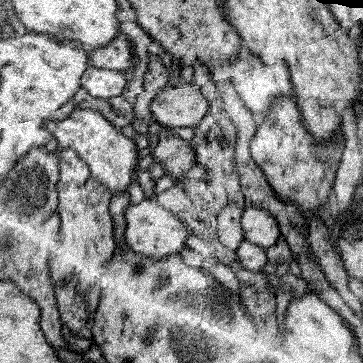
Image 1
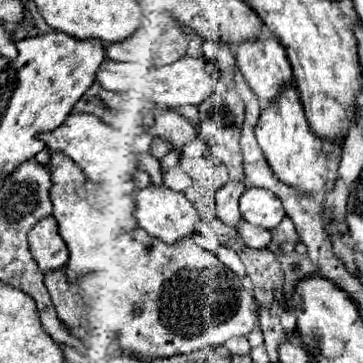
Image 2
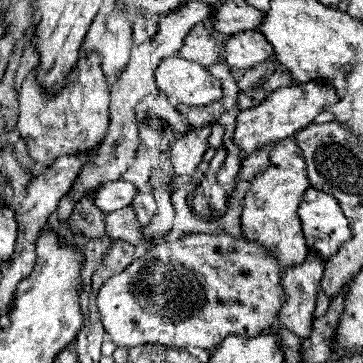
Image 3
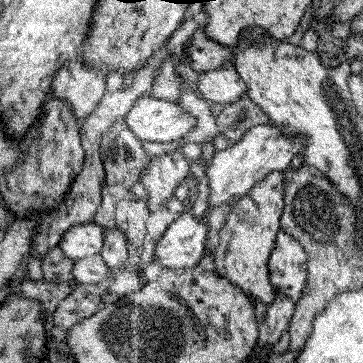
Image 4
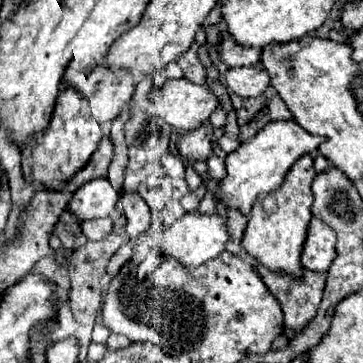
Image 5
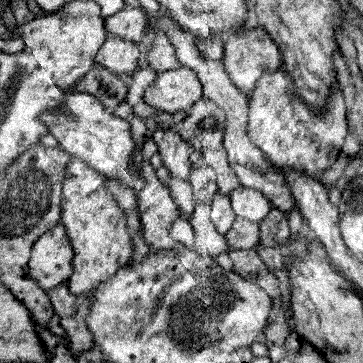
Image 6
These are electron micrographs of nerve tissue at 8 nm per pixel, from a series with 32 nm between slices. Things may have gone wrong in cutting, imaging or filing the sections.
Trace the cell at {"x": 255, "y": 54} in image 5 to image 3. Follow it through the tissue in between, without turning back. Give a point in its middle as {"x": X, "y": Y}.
{"x": 231, "y": 15}

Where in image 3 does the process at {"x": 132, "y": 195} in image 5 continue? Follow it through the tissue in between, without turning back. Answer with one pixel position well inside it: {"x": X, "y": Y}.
{"x": 144, "y": 206}

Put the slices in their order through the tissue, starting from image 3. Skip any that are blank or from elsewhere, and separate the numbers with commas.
3, 6, 4, 1, 2, 5

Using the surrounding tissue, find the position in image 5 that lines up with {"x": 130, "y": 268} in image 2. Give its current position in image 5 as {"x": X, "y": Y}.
{"x": 233, "y": 288}

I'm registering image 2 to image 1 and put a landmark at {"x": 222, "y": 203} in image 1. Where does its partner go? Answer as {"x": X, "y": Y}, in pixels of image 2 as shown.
{"x": 221, "y": 183}

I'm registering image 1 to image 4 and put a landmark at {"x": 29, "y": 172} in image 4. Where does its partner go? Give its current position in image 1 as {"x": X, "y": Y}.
{"x": 305, "y": 162}

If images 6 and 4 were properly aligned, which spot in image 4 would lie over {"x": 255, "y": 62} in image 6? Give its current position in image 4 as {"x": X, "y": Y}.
{"x": 76, "y": 86}

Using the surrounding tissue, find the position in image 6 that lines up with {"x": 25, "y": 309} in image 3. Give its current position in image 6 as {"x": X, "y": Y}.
{"x": 351, "y": 309}

